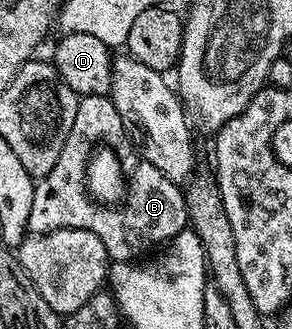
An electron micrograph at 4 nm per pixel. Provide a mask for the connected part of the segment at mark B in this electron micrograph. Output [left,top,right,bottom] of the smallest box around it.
[28,94,188,263]

